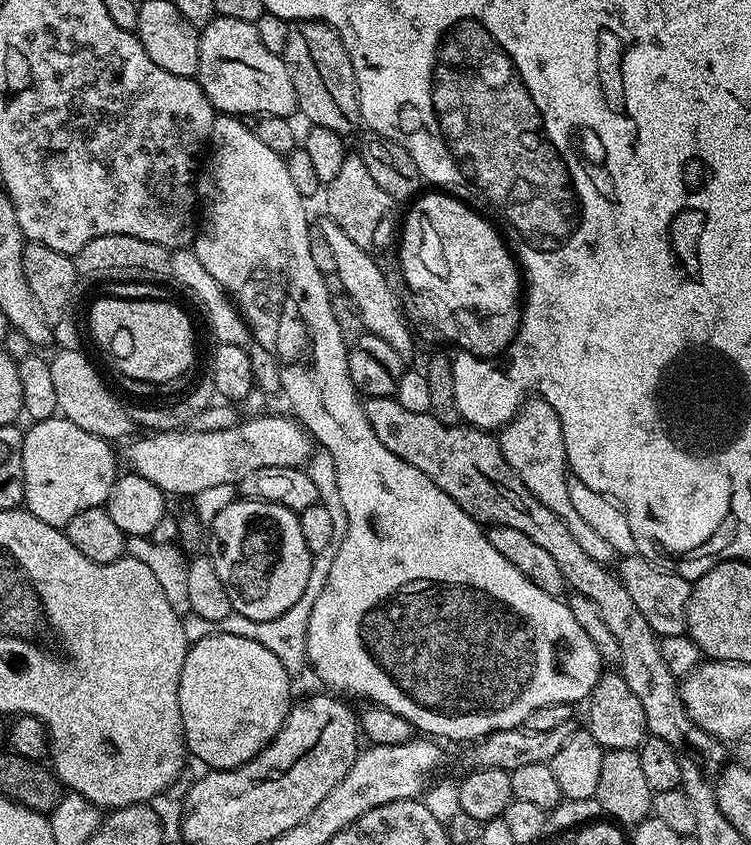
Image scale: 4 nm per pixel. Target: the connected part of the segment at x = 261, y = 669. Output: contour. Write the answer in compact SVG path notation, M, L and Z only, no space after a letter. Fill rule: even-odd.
M217 633L193 643L178 682L187 751L212 770L241 768L282 730L294 707L292 680L282 662L250 638Z

